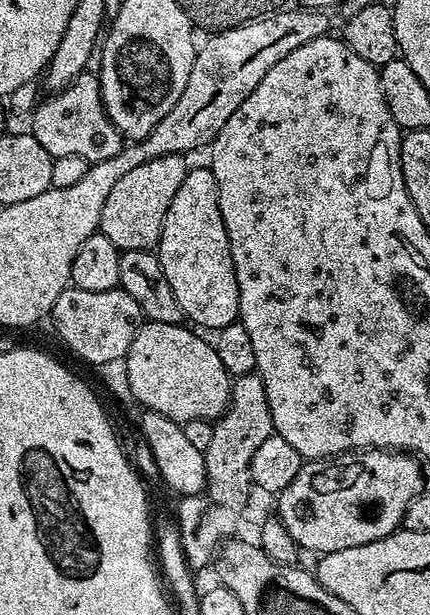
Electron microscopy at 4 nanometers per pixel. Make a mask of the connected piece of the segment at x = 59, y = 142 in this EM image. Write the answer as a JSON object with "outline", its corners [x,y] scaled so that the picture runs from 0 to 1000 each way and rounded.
{"outline":[[[193,117],[142,146],[107,158],[116,159],[100,158],[67,187],[65,211],[126,259],[181,254],[216,267],[267,257],[284,246],[288,226],[247,185],[226,119]]]}

